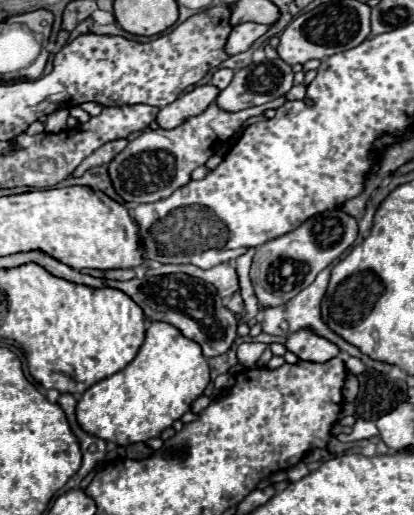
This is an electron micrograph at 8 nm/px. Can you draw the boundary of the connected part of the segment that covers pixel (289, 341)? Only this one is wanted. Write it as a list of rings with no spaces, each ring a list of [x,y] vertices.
[[[302,328],[302,330],[292,332],[286,338],[286,348],[290,352],[294,352],[298,358],[310,360],[310,362],[326,362],[328,358],[334,358],[340,354],[336,344],[318,336],[310,328]]]

